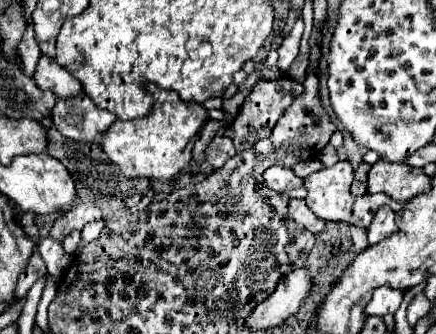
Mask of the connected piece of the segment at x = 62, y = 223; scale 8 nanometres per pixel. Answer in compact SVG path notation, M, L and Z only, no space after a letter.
M75 203L73 207L65 209L55 223L51 225L51 237L57 241L63 241L67 233L75 231L75 229L83 229L85 223L99 219L101 217L101 209L95 207L93 203Z

